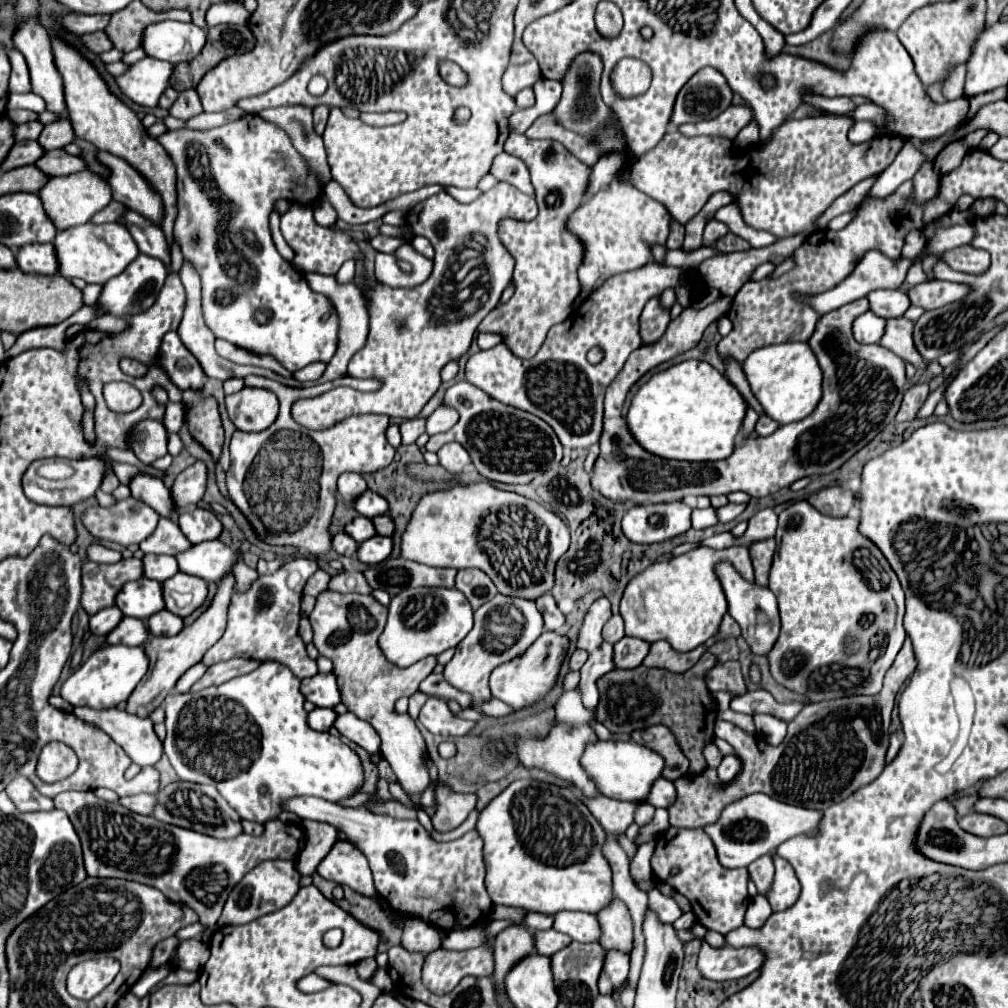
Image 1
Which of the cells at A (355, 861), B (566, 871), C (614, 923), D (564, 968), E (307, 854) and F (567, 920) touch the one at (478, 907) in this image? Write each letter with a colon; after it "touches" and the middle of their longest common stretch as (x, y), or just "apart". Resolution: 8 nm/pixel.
A: touches (368, 866)
B: touches (484, 866)
C: apart
D: apart
E: touches (321, 821)
F: apart

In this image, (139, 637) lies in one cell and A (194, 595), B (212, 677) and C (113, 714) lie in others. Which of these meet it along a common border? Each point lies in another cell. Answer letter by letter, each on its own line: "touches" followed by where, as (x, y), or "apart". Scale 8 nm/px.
A: apart
B: apart
C: apart

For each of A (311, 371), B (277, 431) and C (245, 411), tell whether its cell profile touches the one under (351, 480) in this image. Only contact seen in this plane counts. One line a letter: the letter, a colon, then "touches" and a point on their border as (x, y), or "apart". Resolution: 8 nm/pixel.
A: apart
B: touches (337, 481)
C: apart

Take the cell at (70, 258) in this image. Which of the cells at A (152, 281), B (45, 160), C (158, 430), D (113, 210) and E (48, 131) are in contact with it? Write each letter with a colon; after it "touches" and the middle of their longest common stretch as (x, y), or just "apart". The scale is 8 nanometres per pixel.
A: touches (120, 273)
B: apart
C: apart
D: touches (102, 223)
E: apart

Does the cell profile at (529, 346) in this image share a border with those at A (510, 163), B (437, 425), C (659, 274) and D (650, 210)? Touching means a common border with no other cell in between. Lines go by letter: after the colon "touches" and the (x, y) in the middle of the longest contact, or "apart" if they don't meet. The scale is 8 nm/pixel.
A: touches (528, 171)
B: apart
C: touches (542, 343)
D: touches (580, 244)

